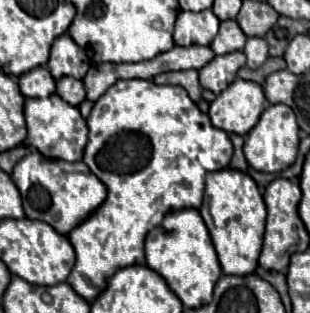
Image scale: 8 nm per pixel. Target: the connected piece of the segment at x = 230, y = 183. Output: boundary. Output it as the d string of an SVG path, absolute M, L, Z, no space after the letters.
M235 168L209 172L205 182L203 206L199 208L199 212L205 220L205 226L209 228L221 270L225 274L235 274L235 276L247 276L255 272L263 244L267 208L253 178L249 178L249 174L241 174L241 170Z

